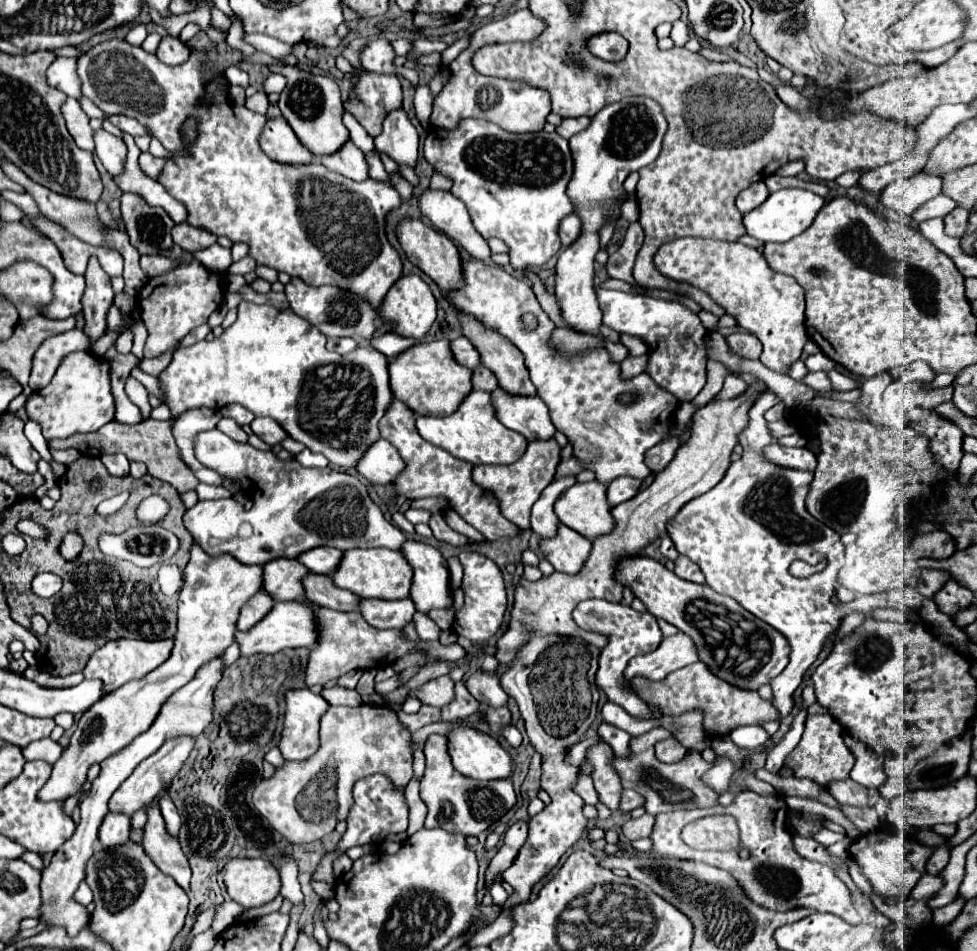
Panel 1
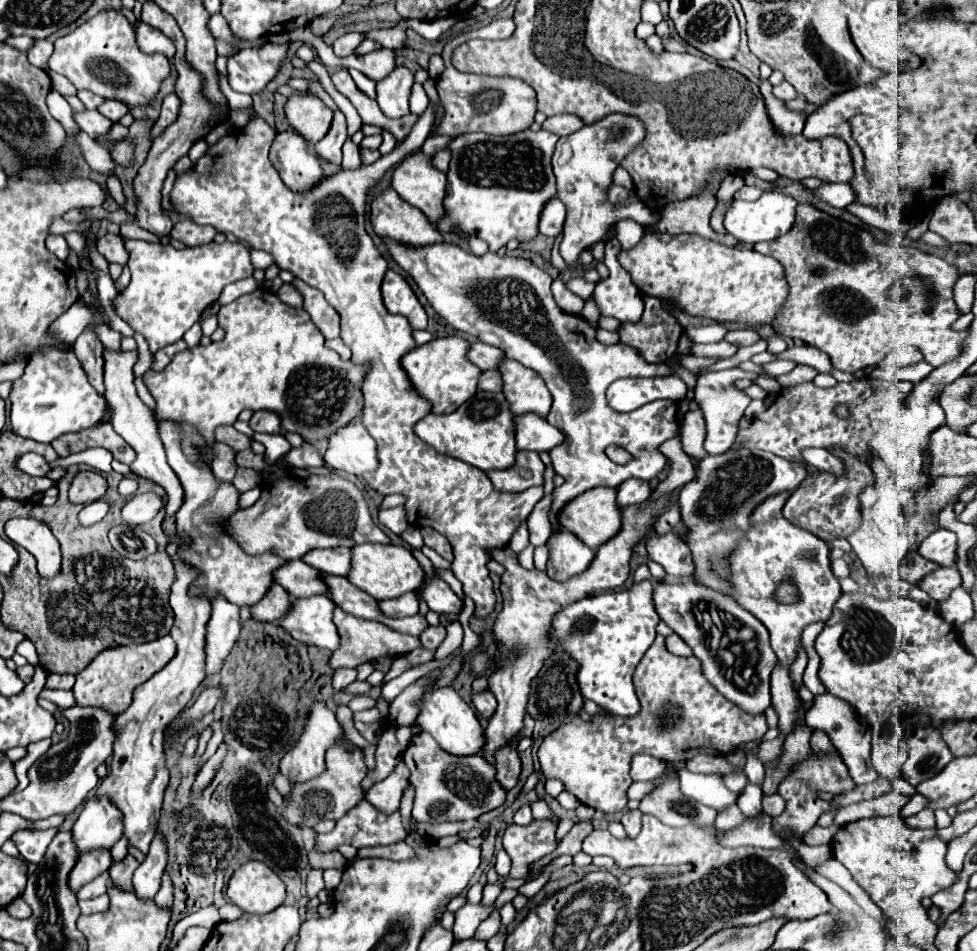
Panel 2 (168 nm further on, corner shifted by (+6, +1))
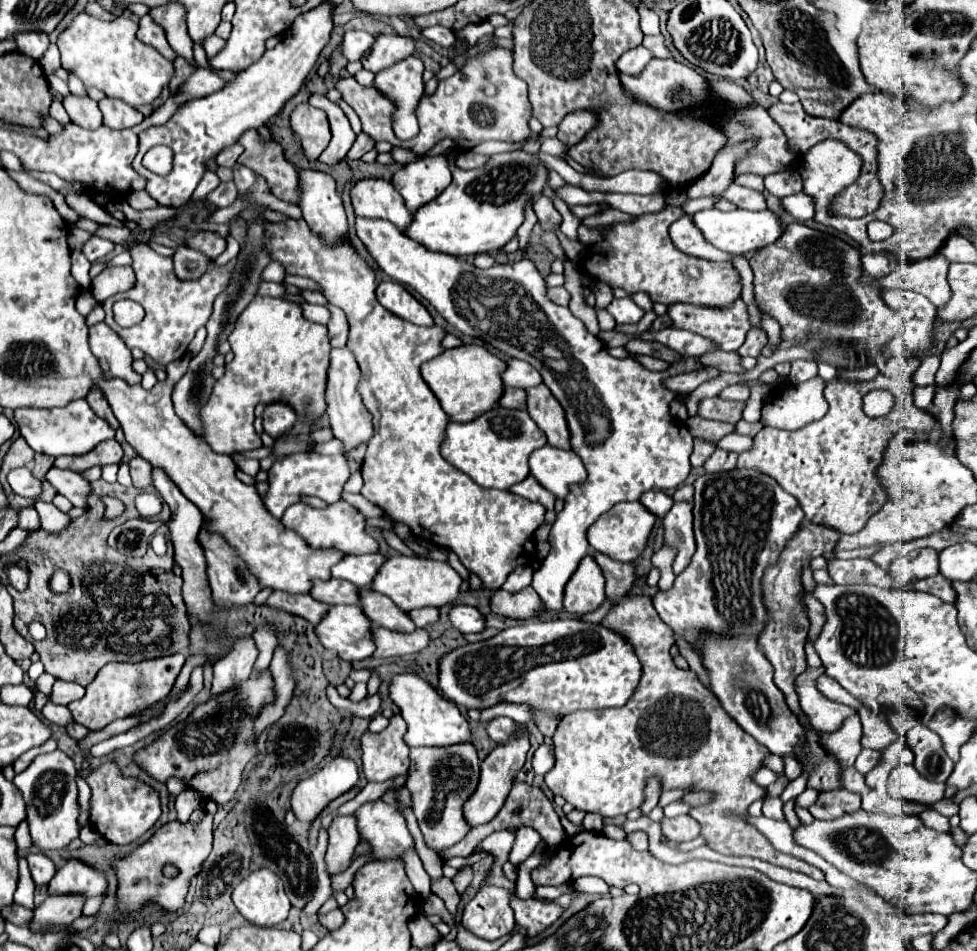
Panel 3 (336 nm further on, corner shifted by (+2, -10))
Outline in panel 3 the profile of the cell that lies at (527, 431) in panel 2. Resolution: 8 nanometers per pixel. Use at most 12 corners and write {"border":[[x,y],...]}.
{"border":[[546,443],[530,455],[530,473],[564,499],[586,479],[574,451]]}

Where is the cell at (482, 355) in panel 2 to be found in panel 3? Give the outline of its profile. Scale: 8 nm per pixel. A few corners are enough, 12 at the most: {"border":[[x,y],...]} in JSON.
{"border":[[508,359],[502,381],[522,389],[542,383],[540,373],[520,359]]}

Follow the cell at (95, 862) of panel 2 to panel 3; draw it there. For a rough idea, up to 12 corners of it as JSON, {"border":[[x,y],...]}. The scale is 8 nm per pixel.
{"border":[[82,893],[48,895],[34,909],[32,931],[72,923],[82,915]]}

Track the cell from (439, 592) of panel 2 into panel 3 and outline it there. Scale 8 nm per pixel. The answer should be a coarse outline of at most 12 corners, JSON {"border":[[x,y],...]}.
{"border":[[452,605],[450,623],[460,633],[484,631],[484,615],[470,605]]}

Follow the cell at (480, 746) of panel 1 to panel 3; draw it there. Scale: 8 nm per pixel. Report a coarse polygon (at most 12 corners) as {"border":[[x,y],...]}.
{"border":[[412,673],[390,699],[408,725],[408,747],[472,741],[452,701]]}

